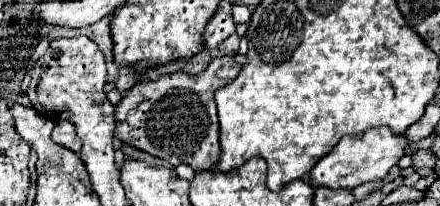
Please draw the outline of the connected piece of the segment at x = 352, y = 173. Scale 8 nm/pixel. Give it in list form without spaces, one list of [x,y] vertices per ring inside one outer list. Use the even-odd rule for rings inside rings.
[[[376,127],[368,129],[366,133],[358,137],[342,137],[342,141],[326,155],[318,165],[310,171],[310,183],[312,185],[322,185],[322,187],[348,187],[354,189],[366,181],[376,181],[388,175],[388,171],[398,165],[398,161],[406,155],[406,149],[412,143],[406,141],[404,135],[394,135],[392,129],[386,127]]]

